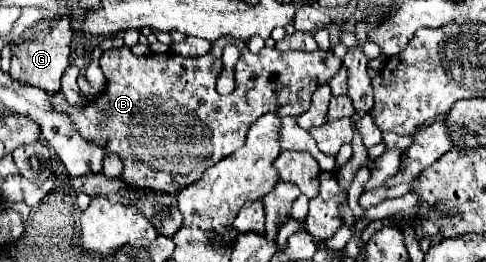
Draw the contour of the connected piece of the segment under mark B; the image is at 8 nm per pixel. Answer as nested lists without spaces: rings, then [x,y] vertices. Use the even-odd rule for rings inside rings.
[[[221,36],[213,42],[209,54],[199,58],[183,58],[179,54],[147,54],[135,56],[129,46],[107,50],[101,56],[101,68],[105,72],[107,84],[97,100],[89,102],[83,108],[73,108],[65,102],[63,92],[53,94],[53,102],[57,108],[65,108],[77,130],[87,138],[93,140],[105,152],[119,154],[125,168],[123,178],[137,186],[147,186],[157,192],[175,194],[179,188],[197,182],[201,174],[229,156],[231,152],[239,150],[245,144],[245,136],[249,126],[267,112],[277,112],[277,116],[301,116],[307,112],[311,104],[311,94],[341,68],[341,60],[333,56],[331,50],[317,50],[317,52],[277,52],[275,48],[263,48],[259,54],[249,52],[245,40],[237,40],[231,36]],[[227,44],[235,44],[241,52],[239,62],[235,66],[235,90],[229,96],[221,96],[215,90],[215,80],[223,70],[223,48]]]

